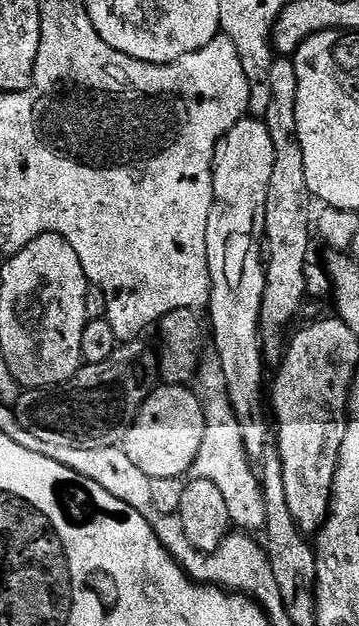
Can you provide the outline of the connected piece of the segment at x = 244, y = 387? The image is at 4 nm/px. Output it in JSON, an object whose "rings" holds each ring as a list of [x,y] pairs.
{"rings":[[[250,115],[237,122],[226,135],[219,141],[219,146],[215,148],[215,166],[213,167],[213,207],[209,211],[209,227],[205,227],[205,243],[207,244],[207,258],[209,259],[209,275],[211,276],[211,321],[209,317],[209,333],[215,336],[215,351],[217,359],[221,363],[221,369],[225,371],[225,381],[227,383],[227,394],[231,399],[231,406],[237,415],[237,423],[241,423],[241,439],[245,439],[245,451],[252,462],[262,462],[265,451],[269,447],[267,441],[267,421],[269,425],[269,413],[265,408],[265,385],[263,389],[263,369],[265,370],[265,358],[263,356],[263,338],[259,327],[259,316],[261,315],[261,303],[265,295],[267,286],[267,270],[265,268],[265,207],[269,199],[269,179],[273,175],[273,135],[269,133],[266,120]]]}

